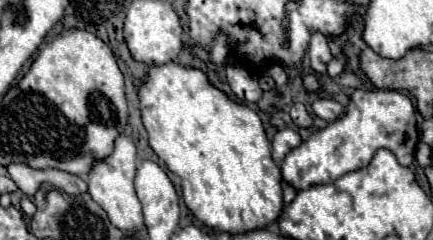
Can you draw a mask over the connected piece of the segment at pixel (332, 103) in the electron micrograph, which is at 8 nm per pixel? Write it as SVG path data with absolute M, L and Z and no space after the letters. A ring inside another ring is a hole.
M322 98L322 100L316 100L316 102L312 104L312 112L314 112L318 118L322 118L322 120L334 122L336 118L342 116L344 108L342 108L336 100L332 100L332 98Z

